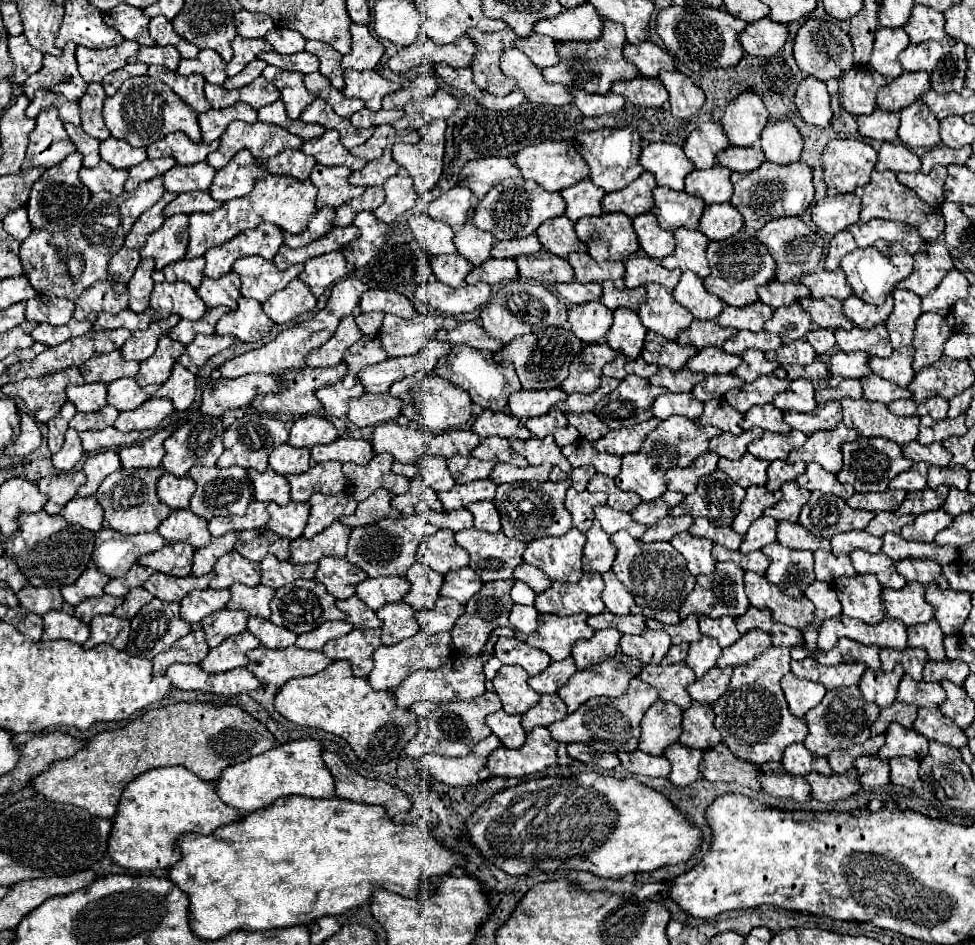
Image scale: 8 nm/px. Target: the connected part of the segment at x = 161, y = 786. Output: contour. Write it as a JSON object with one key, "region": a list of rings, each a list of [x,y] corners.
{"region":[[[184,767],[150,769],[126,785],[122,793],[110,833],[108,855],[116,865],[132,871],[170,869],[180,861],[180,835],[210,835],[226,823],[240,821],[240,817],[240,811],[220,801],[214,781],[204,781],[198,775],[188,773]]]}

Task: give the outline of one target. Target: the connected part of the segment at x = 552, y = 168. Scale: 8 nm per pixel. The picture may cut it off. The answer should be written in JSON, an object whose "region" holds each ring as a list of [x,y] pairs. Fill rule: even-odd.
{"region":[[[546,141],[546,143],[522,149],[520,153],[516,153],[516,167],[522,171],[524,179],[536,181],[546,191],[562,191],[566,187],[572,187],[578,181],[586,179],[588,171],[590,171],[586,161],[574,149],[574,145],[570,145],[566,141]]]}

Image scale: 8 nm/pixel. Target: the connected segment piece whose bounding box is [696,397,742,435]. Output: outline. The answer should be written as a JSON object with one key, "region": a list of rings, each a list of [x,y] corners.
{"region":[[[710,399],[708,403],[704,403],[704,413],[696,419],[698,425],[714,425],[722,431],[730,431],[734,435],[742,433],[740,427],[742,421],[742,413],[738,413],[736,409],[728,407],[726,399]]]}

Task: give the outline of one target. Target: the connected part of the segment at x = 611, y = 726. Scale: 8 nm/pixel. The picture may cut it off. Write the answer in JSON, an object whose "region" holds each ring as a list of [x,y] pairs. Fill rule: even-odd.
{"region":[[[640,677],[630,681],[628,691],[616,699],[588,699],[584,707],[578,707],[572,715],[566,715],[560,723],[552,723],[548,729],[552,739],[558,743],[586,743],[596,751],[620,753],[620,751],[636,751],[640,741],[640,719],[646,709],[658,699],[658,691],[648,687]]]}

